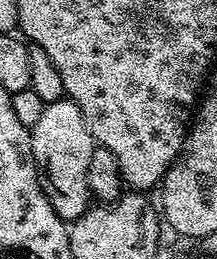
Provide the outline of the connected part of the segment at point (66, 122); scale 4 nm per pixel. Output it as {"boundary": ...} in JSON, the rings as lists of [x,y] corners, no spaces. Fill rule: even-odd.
{"boundary":[[[68,98],[47,104],[36,126],[30,131],[30,152],[45,182],[46,196],[52,210],[56,210],[61,220],[78,220],[91,207],[88,166],[95,147],[80,108]]]}

